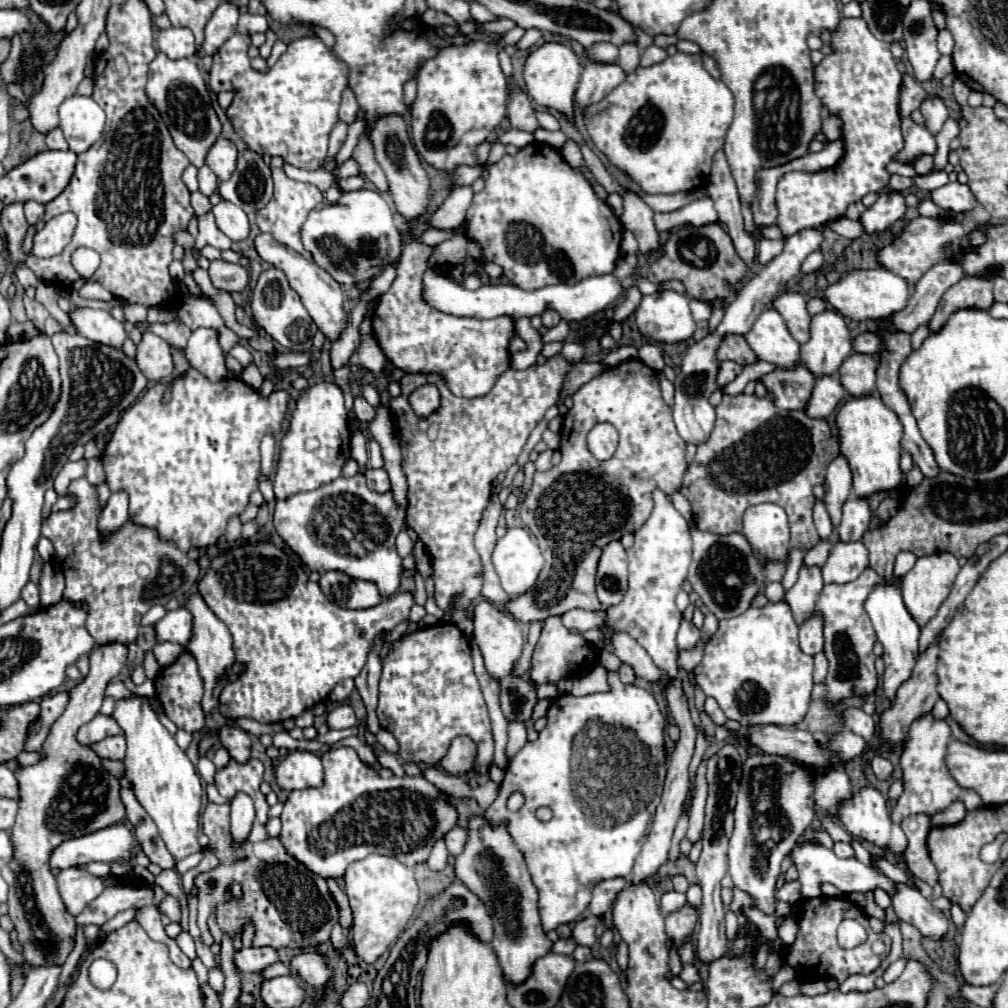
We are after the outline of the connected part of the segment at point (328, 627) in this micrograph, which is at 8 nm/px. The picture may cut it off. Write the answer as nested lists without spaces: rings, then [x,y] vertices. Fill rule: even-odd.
[[[268,542],[246,544],[246,546],[242,546],[242,548],[228,550],[226,554],[214,558],[210,570],[208,570],[206,576],[200,580],[198,590],[200,590],[200,596],[204,598],[204,602],[212,608],[212,612],[214,612],[214,614],[228,626],[228,630],[232,632],[232,636],[234,636],[234,650],[236,650],[236,662],[246,664],[246,670],[242,672],[242,676],[240,676],[234,684],[228,684],[228,686],[222,690],[220,700],[218,700],[220,714],[222,714],[224,718],[228,718],[228,720],[252,718],[252,720],[262,722],[262,724],[274,724],[274,722],[284,722],[284,720],[288,720],[288,718],[298,718],[304,710],[316,706],[316,704],[322,702],[322,700],[326,700],[328,694],[332,692],[332,688],[334,688],[340,680],[344,680],[344,678],[356,678],[356,676],[360,674],[360,670],[364,668],[366,660],[368,660],[368,652],[370,652],[374,640],[376,640],[382,632],[392,632],[402,620],[406,620],[408,614],[410,614],[410,608],[412,608],[412,604],[414,604],[414,598],[412,598],[410,592],[400,592],[400,594],[396,594],[396,596],[392,596],[392,598],[382,600],[382,604],[378,604],[378,606],[374,606],[374,608],[366,608],[366,610],[348,610],[348,608],[340,608],[340,606],[336,606],[334,602],[330,602],[330,600],[322,594],[322,590],[320,590],[320,586],[318,586],[316,582],[310,582],[310,580],[308,580],[308,574],[306,574],[306,570],[304,570],[300,564],[292,562],[280,548],[276,548],[274,544],[268,544]],[[286,580],[294,580],[292,586],[286,588]]]

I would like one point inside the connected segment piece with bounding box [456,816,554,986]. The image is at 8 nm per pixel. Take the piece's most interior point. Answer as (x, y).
(491, 866)

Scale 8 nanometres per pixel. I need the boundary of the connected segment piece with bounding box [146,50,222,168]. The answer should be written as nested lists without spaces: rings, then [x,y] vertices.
[[[156,50],[156,58],[150,64],[146,96],[158,108],[162,120],[170,130],[170,136],[176,148],[188,156],[190,164],[194,164],[196,168],[202,168],[208,150],[212,148],[212,144],[222,132],[222,124],[210,104],[210,94],[196,66],[196,58],[192,56],[192,58],[170,60],[164,52]]]

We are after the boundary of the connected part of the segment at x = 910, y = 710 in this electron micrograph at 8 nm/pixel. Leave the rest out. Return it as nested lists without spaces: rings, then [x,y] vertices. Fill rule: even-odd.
[[[936,638],[918,658],[916,662],[916,668],[912,672],[912,678],[902,684],[898,688],[898,694],[896,694],[896,700],[894,704],[890,706],[890,710],[886,710],[882,714],[882,720],[880,720],[880,728],[882,728],[882,742],[890,744],[890,746],[896,746],[896,744],[902,744],[902,740],[906,738],[906,728],[910,728],[910,724],[918,718],[918,716],[924,716],[926,712],[932,710],[932,706],[936,704],[936,700],[940,698],[936,686],[938,686],[938,676],[936,676],[936,666],[938,666],[938,642],[940,638]]]

